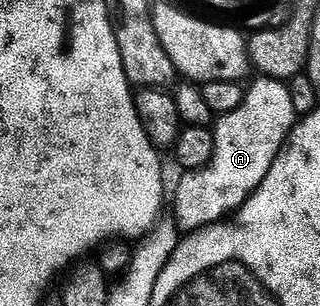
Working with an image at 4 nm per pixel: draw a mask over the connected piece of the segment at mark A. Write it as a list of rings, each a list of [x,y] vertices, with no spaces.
[[[256,78],[252,87],[246,88],[241,105],[233,109],[233,113],[218,116],[214,124],[215,149],[213,161],[202,171],[183,171],[180,174],[179,184],[175,187],[175,216],[173,222],[180,232],[194,233],[203,227],[210,227],[239,210],[248,197],[265,181],[273,161],[277,161],[278,154],[287,143],[291,132],[295,130],[297,116],[293,109],[293,101],[289,98],[287,83],[281,79]]]

